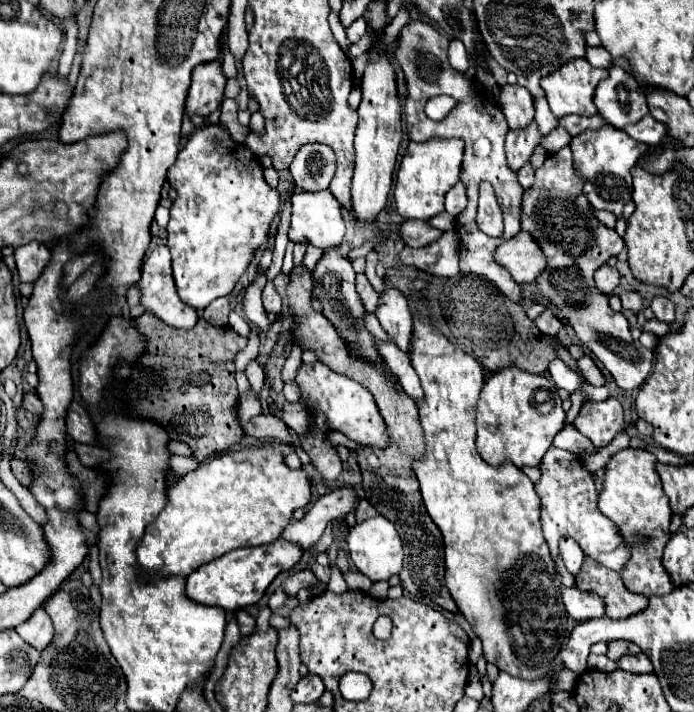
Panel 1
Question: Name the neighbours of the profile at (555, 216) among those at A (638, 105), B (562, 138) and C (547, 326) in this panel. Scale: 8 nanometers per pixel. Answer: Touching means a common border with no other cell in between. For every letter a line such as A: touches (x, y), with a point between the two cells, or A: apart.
A: apart
B: touches (559, 149)
C: touches (556, 316)

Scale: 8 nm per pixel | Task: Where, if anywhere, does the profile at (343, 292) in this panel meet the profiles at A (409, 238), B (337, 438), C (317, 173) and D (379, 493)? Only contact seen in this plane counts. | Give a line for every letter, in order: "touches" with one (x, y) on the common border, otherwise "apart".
A: apart
B: apart
C: apart
D: touches (347, 343)

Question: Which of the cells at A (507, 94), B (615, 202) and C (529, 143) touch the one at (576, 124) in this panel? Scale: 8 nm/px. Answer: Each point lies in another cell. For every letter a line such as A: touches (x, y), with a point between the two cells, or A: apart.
A: apart
B: touches (588, 128)
C: apart

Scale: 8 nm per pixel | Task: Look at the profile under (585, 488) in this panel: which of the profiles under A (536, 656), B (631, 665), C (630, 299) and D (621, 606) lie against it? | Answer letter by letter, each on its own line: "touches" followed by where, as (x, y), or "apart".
A: touches (542, 526)
B: apart
C: apart
D: touches (601, 565)

